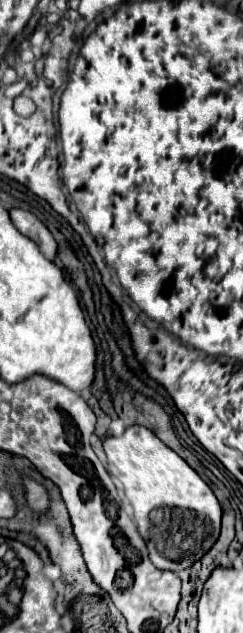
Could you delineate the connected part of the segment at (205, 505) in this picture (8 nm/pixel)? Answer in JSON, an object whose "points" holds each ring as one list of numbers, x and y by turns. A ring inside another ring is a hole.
{"points":[[130,426,124,430,122,436,106,436,102,446,106,452,106,468,124,486,124,494,134,508,138,530,144,542,148,544,150,560,154,562,154,566,162,570,172,570,172,572,190,568,190,564,194,564,194,560,200,560,218,540,222,510,214,492,174,450,162,444,154,436,154,432,144,426]]}

